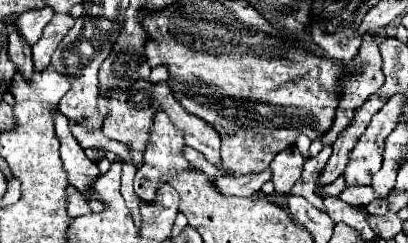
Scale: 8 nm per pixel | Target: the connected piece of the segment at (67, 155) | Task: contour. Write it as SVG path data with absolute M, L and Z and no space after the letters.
M59 109L53 111L53 121L55 121L57 137L61 141L61 159L63 159L65 171L69 175L69 183L73 187L77 187L81 193L89 193L91 181L99 175L97 163L85 157L85 149L71 135L69 119Z

